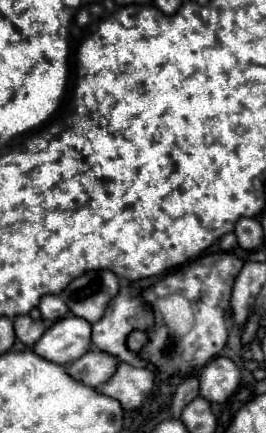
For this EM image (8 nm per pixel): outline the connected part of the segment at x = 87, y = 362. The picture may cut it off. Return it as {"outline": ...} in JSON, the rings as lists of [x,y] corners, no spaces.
{"outline":[[[89,350],[85,356],[69,364],[67,372],[77,382],[83,382],[91,388],[99,388],[115,372],[115,366],[117,366],[117,358],[99,350]]]}

